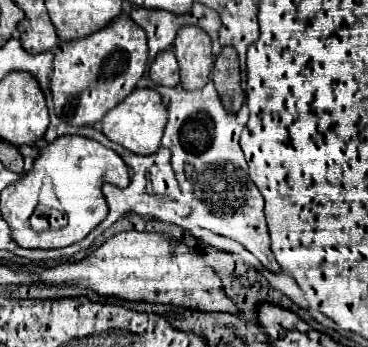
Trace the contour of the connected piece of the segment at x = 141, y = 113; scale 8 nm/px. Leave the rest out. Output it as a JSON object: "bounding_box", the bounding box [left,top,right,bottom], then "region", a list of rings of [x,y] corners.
{"bounding_box":[103,88,167,154],"region":[[[137,88],[133,90],[119,106],[109,110],[103,118],[103,134],[115,144],[135,152],[135,154],[153,154],[159,148],[163,128],[167,122],[167,108],[153,88]]]}

